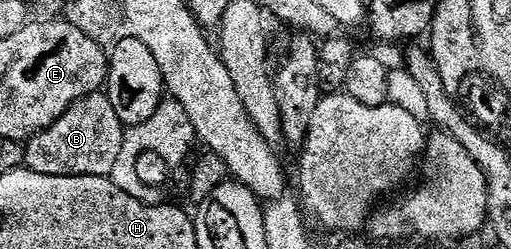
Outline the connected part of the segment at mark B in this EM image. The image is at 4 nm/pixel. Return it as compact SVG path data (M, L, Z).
M105 93L85 96L73 104L50 128L30 138L23 163L31 172L49 176L104 176L115 168L126 130Z

